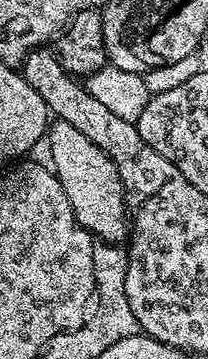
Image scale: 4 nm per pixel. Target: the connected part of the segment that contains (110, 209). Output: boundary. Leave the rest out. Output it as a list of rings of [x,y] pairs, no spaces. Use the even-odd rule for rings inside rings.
[[[55,119],[48,126],[45,138],[51,154],[51,167],[65,189],[65,197],[69,197],[69,205],[73,205],[79,224],[96,240],[122,244],[129,235],[129,212],[117,165],[113,165],[89,137],[73,129],[69,121]]]

